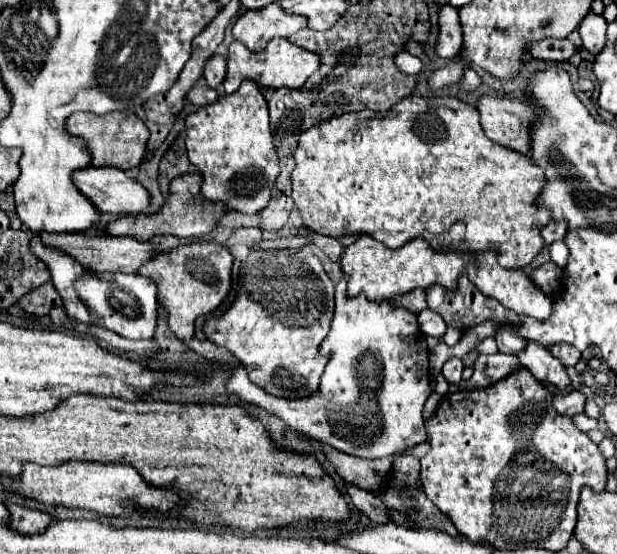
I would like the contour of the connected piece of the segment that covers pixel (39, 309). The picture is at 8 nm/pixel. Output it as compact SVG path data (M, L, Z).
M48 282L46 286L38 286L34 290L30 290L30 294L24 294L16 306L24 312L30 312L30 314L38 314L38 316L46 316L50 314L52 308L56 306L62 306L62 300L58 296L58 292L54 290L54 286Z

